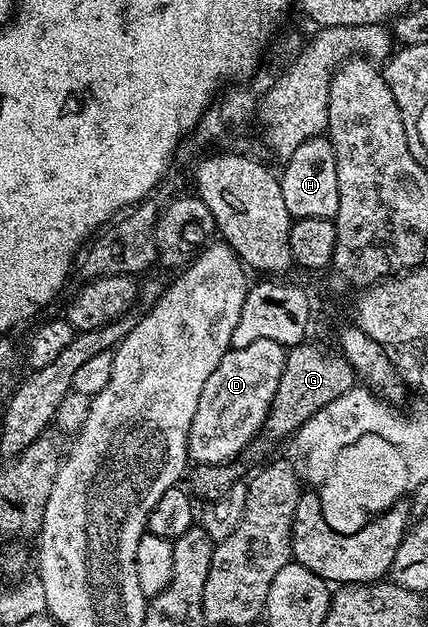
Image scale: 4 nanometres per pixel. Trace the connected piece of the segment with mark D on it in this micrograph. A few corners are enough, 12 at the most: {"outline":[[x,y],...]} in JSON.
{"outline":[[284,345],[231,348],[201,390],[187,454],[234,461],[262,433]]}

